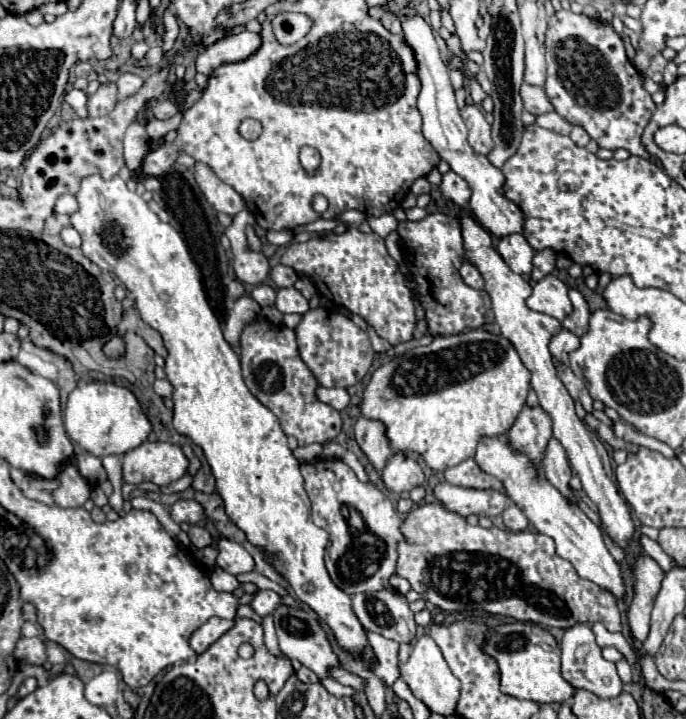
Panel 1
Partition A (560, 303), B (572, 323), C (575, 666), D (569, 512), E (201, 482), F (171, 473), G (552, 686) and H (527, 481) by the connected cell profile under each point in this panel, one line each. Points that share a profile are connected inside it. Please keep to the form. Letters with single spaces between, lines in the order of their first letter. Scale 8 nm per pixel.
A
B
C
D H
E
F
G

